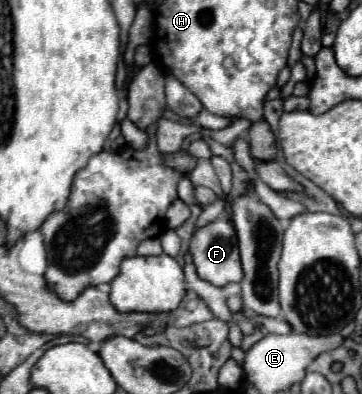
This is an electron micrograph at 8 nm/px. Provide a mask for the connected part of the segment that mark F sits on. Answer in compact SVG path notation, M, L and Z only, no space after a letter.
M215 220L205 228L199 228L191 236L189 252L193 256L193 264L197 268L199 278L211 282L213 286L225 286L229 282L241 282L243 270L239 262L239 248L237 248L237 236L233 230L233 224L229 220Z

